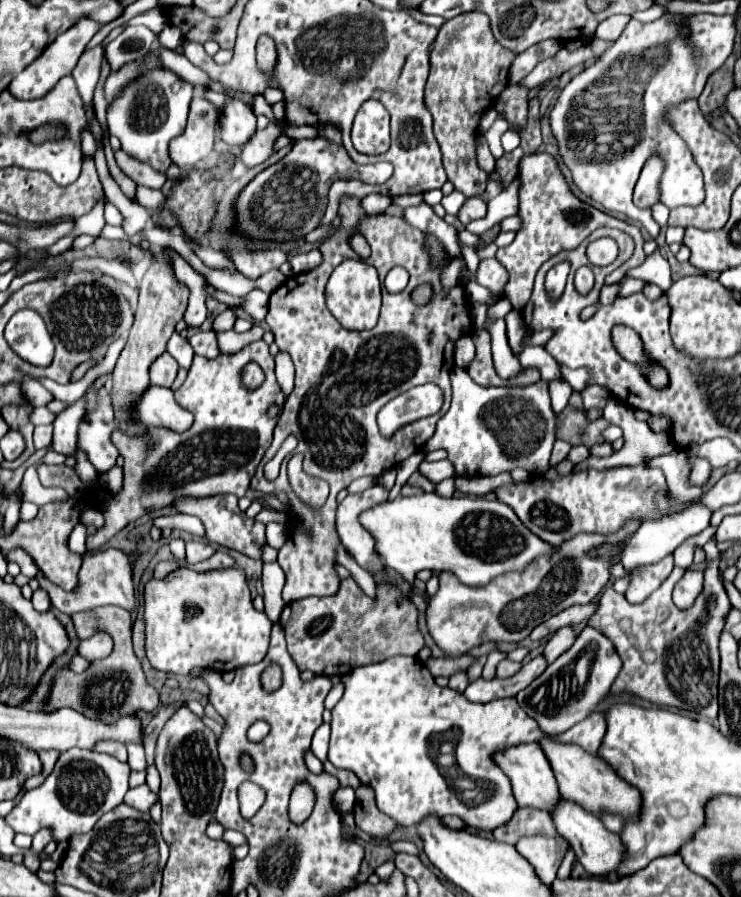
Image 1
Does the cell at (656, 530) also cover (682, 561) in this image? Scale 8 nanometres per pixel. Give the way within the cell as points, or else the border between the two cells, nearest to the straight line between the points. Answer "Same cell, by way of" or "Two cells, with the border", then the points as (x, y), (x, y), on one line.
Two cells, with the border (672, 554), (688, 538), (702, 533), (702, 531), (704, 531), (707, 527), (711, 526)

